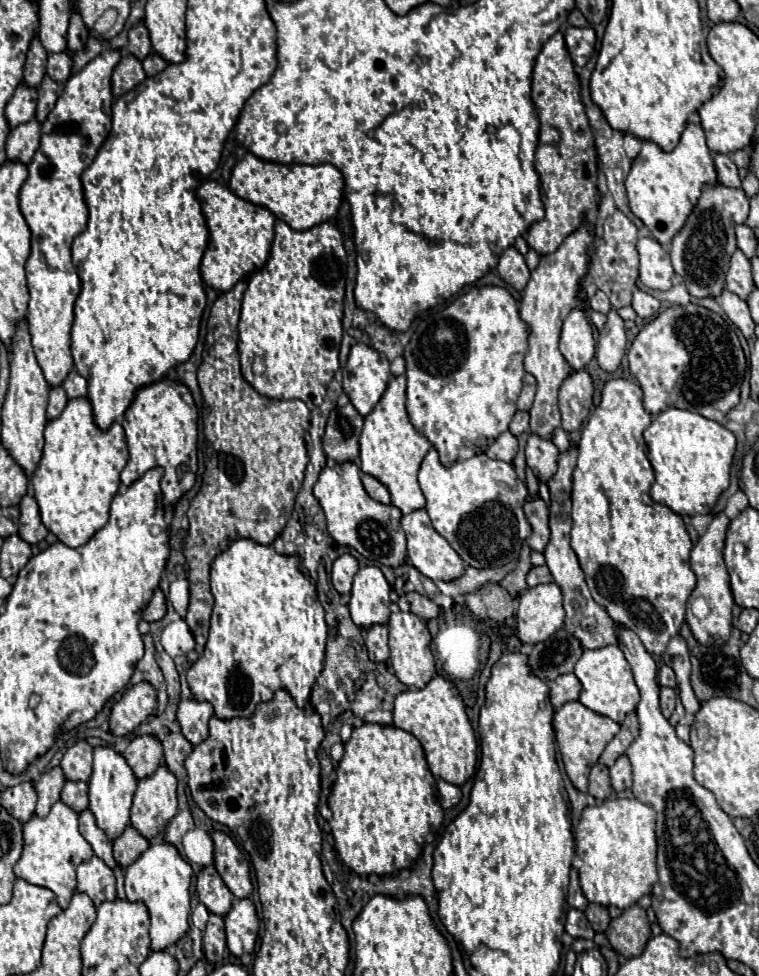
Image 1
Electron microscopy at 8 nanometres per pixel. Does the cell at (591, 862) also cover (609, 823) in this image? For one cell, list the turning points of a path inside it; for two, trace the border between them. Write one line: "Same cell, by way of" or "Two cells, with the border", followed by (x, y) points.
Same cell, by way of (616, 834)

